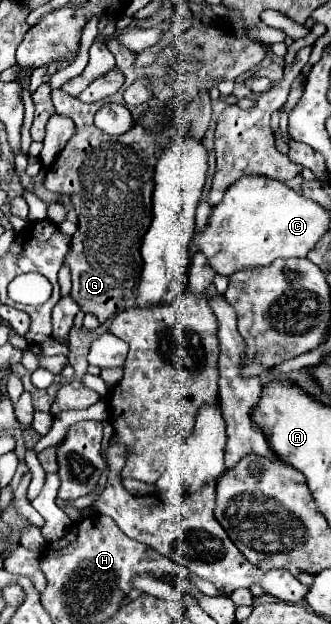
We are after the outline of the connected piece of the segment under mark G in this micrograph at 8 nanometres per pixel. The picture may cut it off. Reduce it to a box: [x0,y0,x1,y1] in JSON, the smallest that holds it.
[44,21,266,323]

